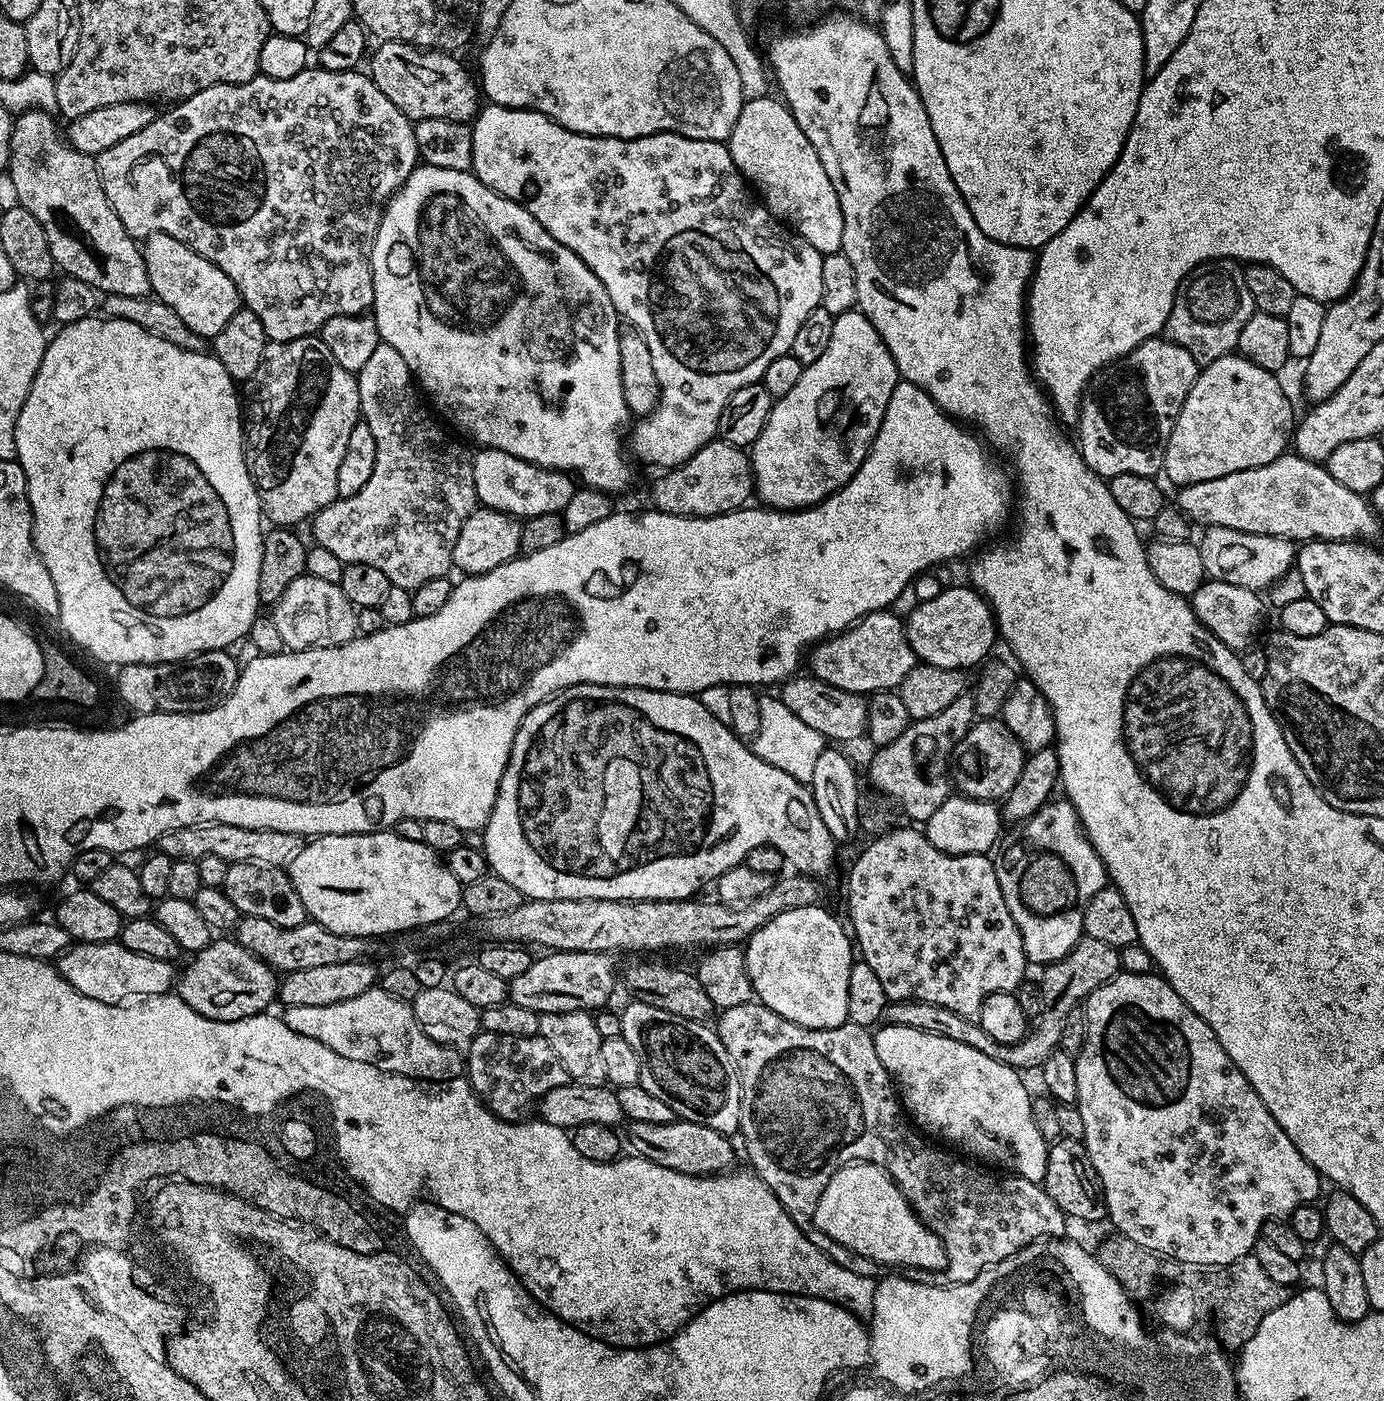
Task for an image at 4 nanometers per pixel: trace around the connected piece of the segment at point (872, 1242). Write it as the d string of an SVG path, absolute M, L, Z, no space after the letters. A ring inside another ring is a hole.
M857 1162L836 1171L823 1188L812 1222L836 1243L874 1262L940 1274L948 1269L941 1239L912 1210L891 1176L874 1163Z

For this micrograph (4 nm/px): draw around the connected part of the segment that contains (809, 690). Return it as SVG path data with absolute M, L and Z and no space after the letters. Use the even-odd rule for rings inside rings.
M797 674L792 679L783 681L779 688L778 699L790 706L794 715L800 721L806 722L810 730L818 730L818 734L822 734L825 741L856 740L867 733L868 701L861 693L838 690L838 686L830 686L811 674Z

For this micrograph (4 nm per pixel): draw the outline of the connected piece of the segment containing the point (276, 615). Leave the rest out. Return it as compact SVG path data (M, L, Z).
M305 574L290 582L286 594L271 605L270 615L274 626L278 626L285 649L305 652L308 648L333 648L355 640L357 611L338 584Z

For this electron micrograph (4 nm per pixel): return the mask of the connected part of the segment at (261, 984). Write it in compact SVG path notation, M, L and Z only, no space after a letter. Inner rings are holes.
M216 938L195 953L184 969L179 969L174 984L175 995L190 1010L211 1020L234 1022L267 1013L278 996L277 973L262 958L250 954L234 938Z

